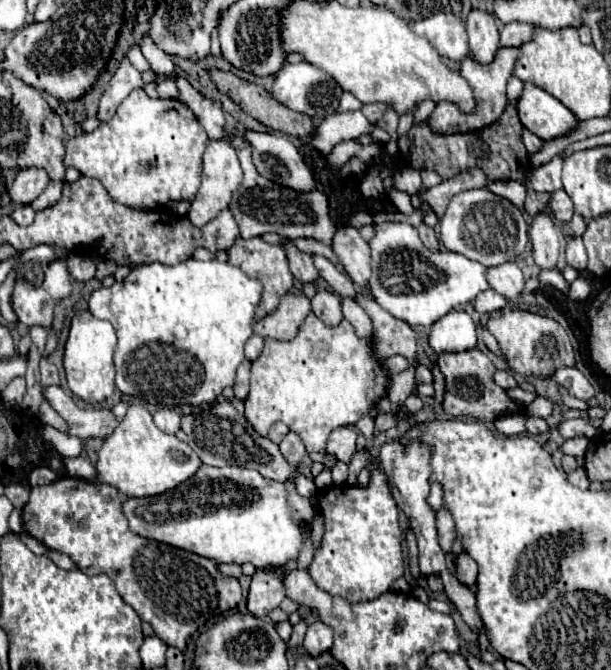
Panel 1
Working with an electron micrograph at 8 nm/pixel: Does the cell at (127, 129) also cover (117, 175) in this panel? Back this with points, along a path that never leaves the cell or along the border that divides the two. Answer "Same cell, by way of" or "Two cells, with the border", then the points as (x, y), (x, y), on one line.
Same cell, by way of (120, 163)

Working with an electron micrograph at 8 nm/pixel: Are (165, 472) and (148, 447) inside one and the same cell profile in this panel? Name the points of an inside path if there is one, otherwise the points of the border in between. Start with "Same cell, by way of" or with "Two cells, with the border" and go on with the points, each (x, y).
Same cell, by way of (159, 460)

